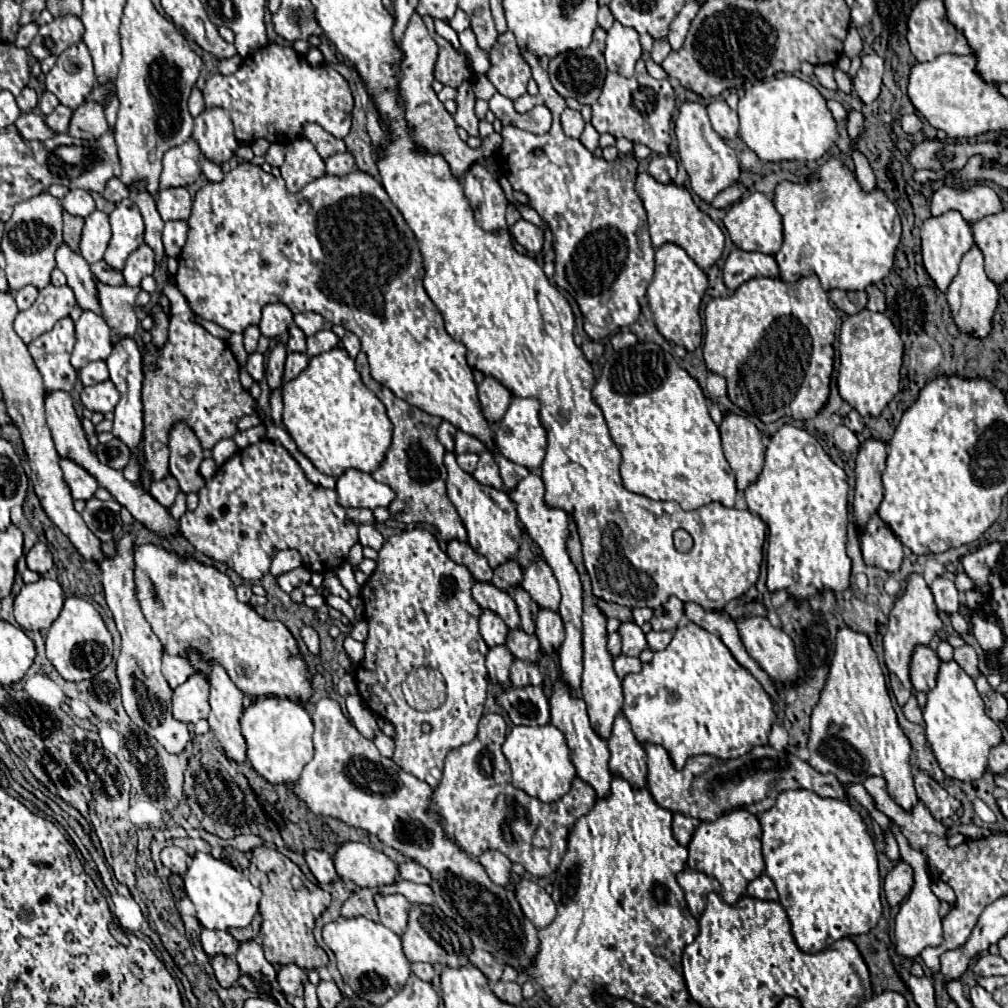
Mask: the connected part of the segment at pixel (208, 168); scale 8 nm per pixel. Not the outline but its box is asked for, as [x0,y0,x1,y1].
[202,157,224,181]

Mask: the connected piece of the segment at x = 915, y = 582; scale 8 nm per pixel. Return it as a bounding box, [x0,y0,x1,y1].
[884,575,942,707]

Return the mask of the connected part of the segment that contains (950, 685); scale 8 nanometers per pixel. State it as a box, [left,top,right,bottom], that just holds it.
[924,661,1002,781]

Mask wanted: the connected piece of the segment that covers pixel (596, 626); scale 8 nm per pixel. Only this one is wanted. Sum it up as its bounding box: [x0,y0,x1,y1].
[568,519,624,739]

